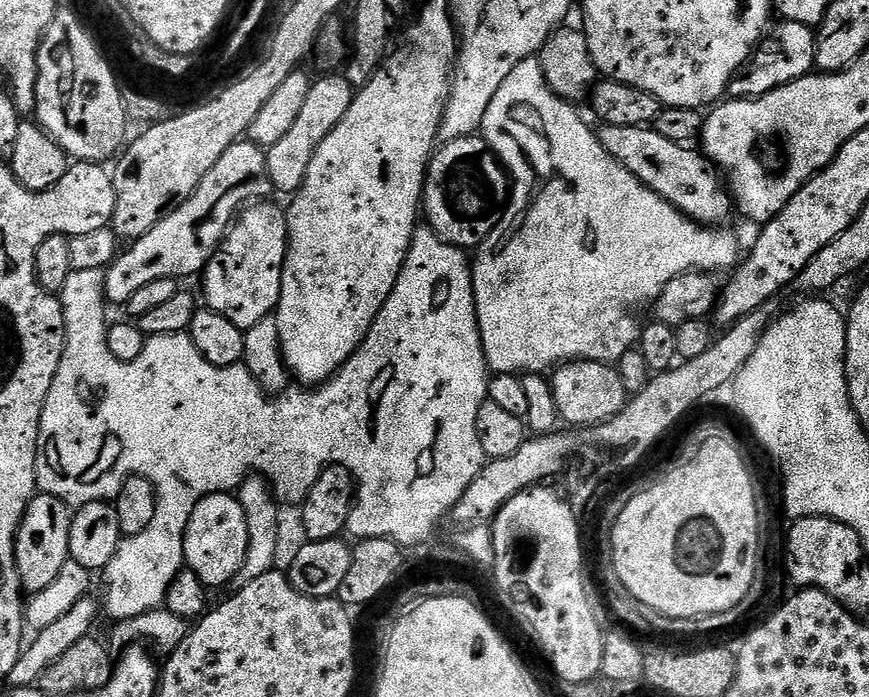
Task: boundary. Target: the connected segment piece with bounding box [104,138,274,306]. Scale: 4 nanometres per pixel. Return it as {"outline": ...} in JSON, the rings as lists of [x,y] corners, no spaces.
{"outline":[[[241,138],[231,144],[214,162],[210,174],[198,182],[194,194],[180,201],[142,238],[131,241],[128,248],[119,253],[104,272],[104,296],[120,306],[127,305],[128,299],[139,288],[158,278],[176,280],[180,276],[199,277],[210,258],[220,248],[224,235],[228,233],[241,211],[253,202],[263,201],[273,195],[274,189],[268,177],[265,149]]]}

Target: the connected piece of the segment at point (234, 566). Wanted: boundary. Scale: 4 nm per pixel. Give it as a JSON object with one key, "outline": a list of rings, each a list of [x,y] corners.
{"outline":[[[215,492],[194,506],[194,514],[190,514],[184,535],[184,558],[189,565],[194,566],[204,584],[231,585],[242,562],[246,562],[247,549],[246,510],[242,510],[242,502],[233,493]]]}

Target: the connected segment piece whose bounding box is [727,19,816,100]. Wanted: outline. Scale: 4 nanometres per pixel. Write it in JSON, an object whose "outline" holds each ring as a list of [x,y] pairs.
{"outline":[[[781,19],[776,29],[773,27],[767,33],[766,39],[757,47],[756,51],[749,57],[748,63],[743,65],[735,74],[732,81],[728,83],[727,95],[738,100],[751,100],[753,96],[761,96],[770,90],[774,90],[783,84],[794,82],[798,78],[809,75],[813,71],[816,62],[816,32],[802,22]]]}

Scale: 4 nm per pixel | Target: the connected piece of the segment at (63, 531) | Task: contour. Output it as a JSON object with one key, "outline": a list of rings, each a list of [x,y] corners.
{"outline":[[[37,494],[33,496],[24,512],[24,520],[16,531],[16,569],[20,579],[20,587],[25,593],[33,594],[46,590],[61,574],[65,564],[69,562],[70,526],[73,509],[63,500]]]}

